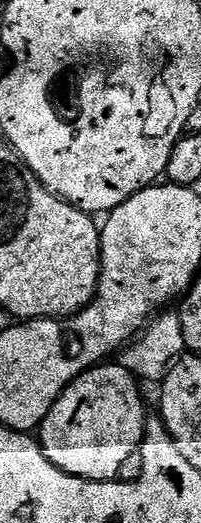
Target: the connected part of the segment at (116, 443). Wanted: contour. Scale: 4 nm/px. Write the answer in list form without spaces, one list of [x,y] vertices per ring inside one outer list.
[[[101,362],[84,372],[71,386],[64,390],[64,393],[58,398],[58,402],[54,402],[54,406],[50,410],[50,414],[46,414],[46,418],[40,423],[38,429],[38,443],[44,449],[46,458],[50,462],[54,462],[54,466],[58,466],[66,474],[71,476],[81,476],[84,480],[114,480],[117,479],[122,470],[122,462],[126,462],[126,458],[130,458],[130,454],[134,454],[144,442],[144,425],[146,423],[146,415],[144,416],[144,396],[140,393],[141,385],[131,372],[124,369],[119,362]]]

